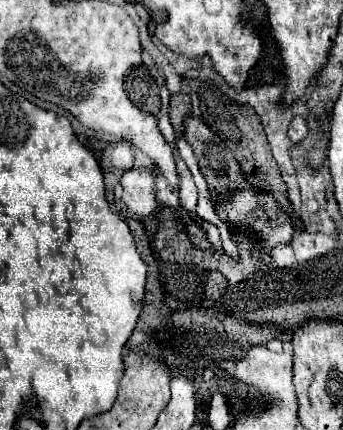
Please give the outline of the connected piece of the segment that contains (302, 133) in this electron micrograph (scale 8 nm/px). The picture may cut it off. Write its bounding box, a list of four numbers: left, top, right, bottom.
[289,116,309,142]

